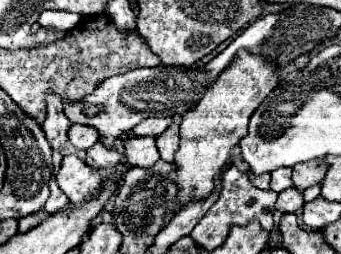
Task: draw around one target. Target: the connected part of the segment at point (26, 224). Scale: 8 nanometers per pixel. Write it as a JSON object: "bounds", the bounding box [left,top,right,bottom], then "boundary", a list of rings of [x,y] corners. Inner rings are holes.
{"bounds":[18,210,48,234],"boundary":[[[40,210],[40,212],[32,214],[32,216],[24,216],[24,218],[20,218],[20,222],[18,222],[18,232],[24,234],[24,232],[32,230],[34,226],[38,226],[40,222],[44,222],[46,218],[48,218],[48,214],[46,214],[44,210]]]}

